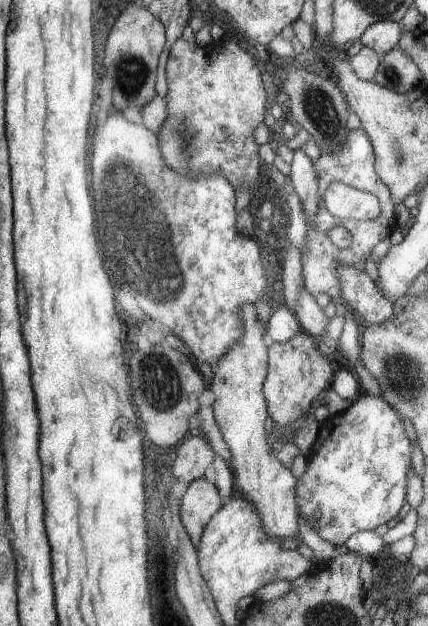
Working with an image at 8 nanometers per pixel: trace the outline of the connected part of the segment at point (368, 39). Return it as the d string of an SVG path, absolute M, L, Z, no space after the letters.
M384 19L367 26L360 35L360 42L361 45L370 47L379 54L386 54L397 47L399 35L401 35L400 22Z

